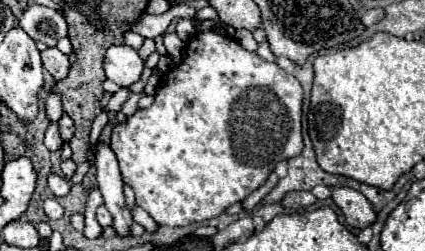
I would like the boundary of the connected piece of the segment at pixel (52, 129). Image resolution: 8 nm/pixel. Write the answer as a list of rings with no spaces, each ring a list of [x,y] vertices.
[[[51,123],[49,129],[45,131],[45,147],[49,151],[57,151],[61,145],[63,145],[63,139],[59,135],[59,127],[57,127],[57,123]]]

